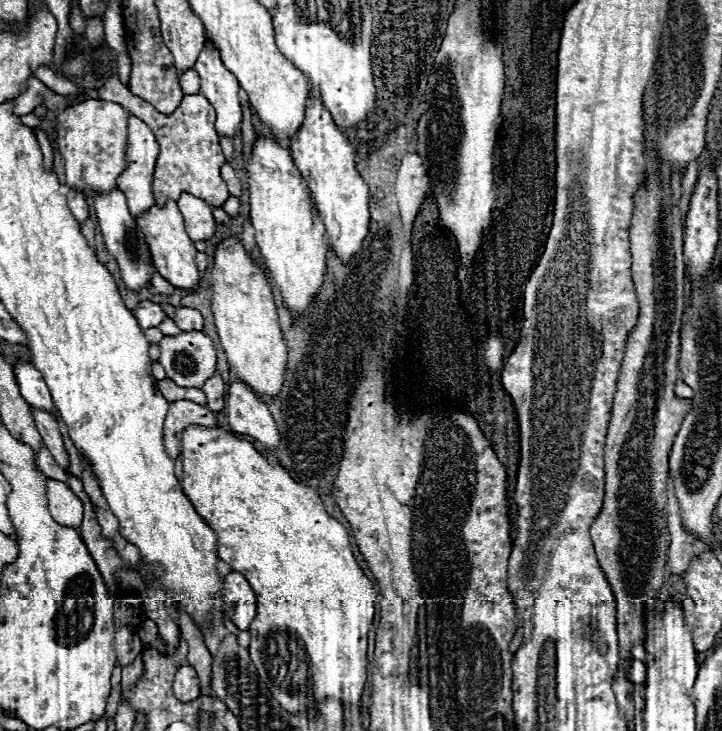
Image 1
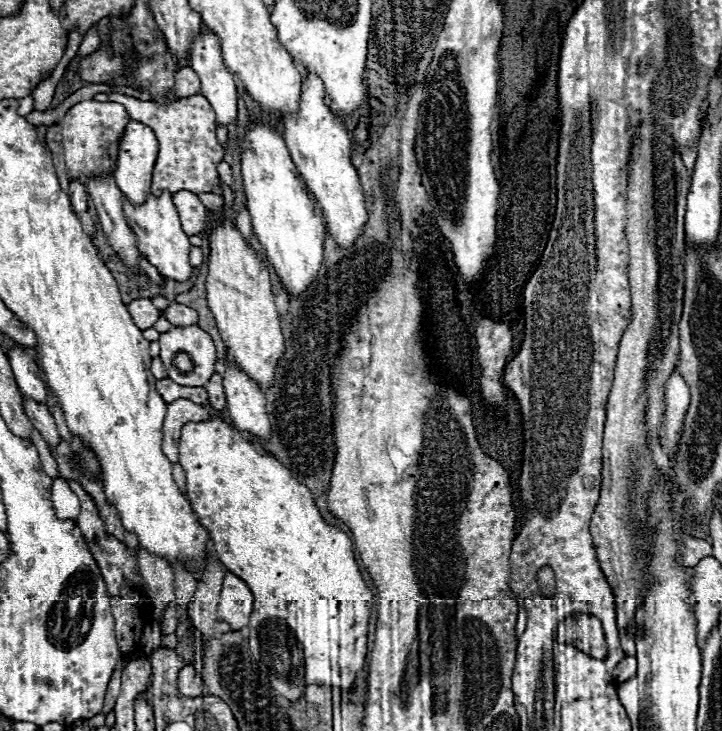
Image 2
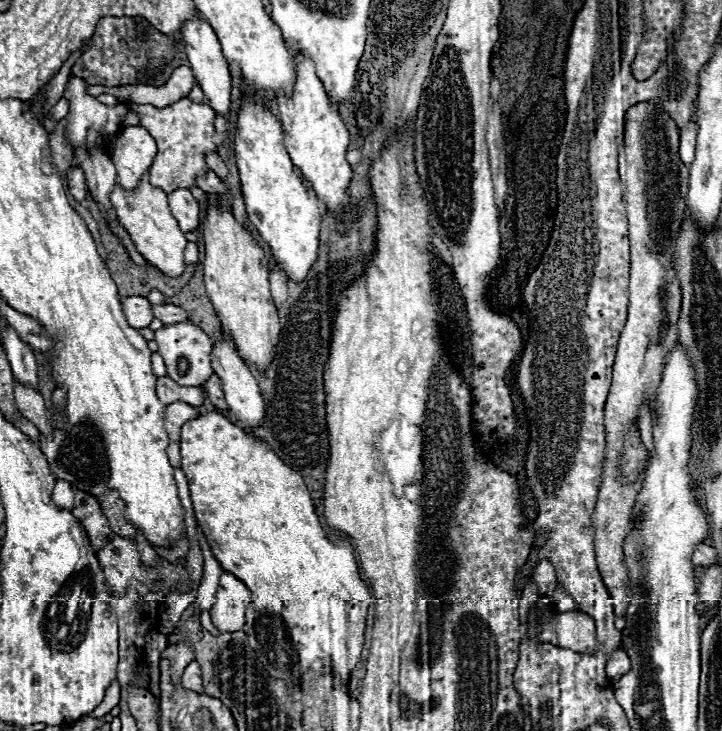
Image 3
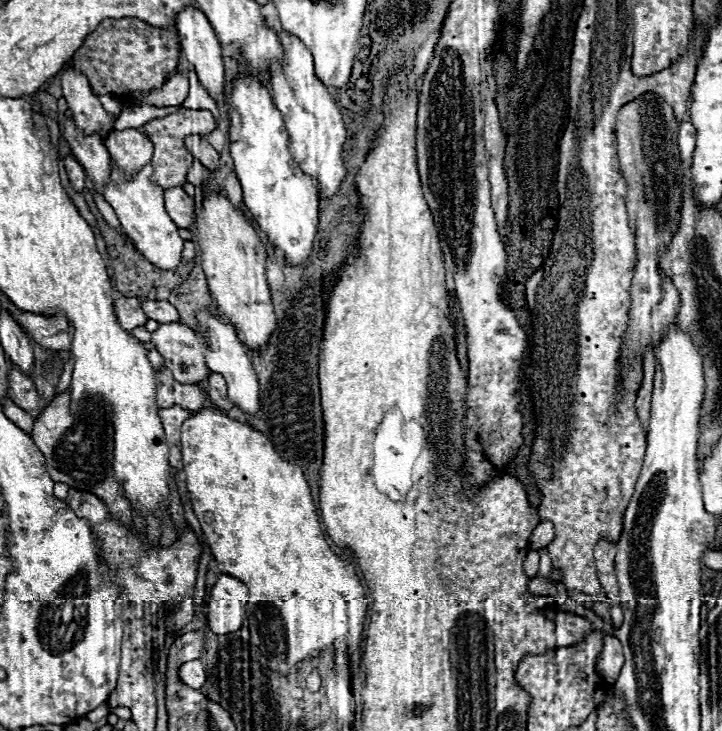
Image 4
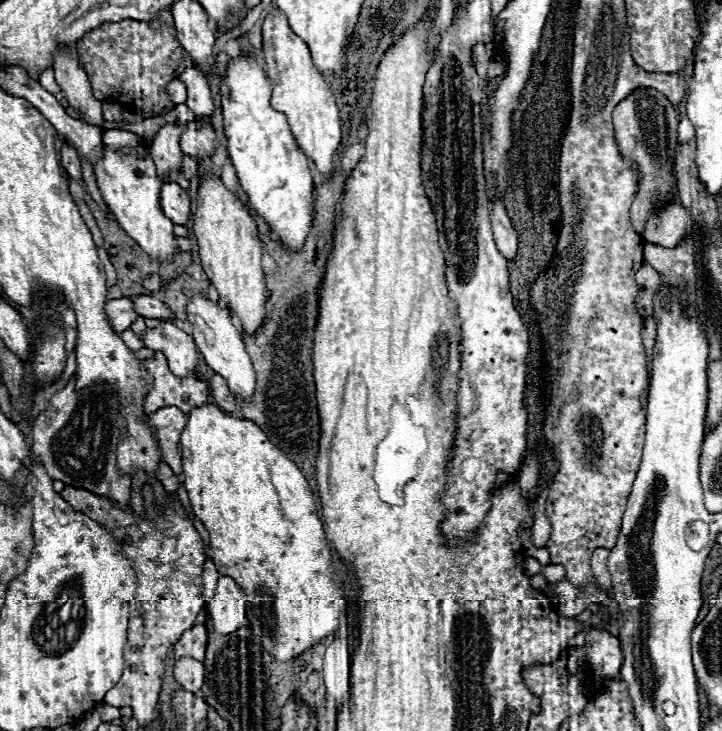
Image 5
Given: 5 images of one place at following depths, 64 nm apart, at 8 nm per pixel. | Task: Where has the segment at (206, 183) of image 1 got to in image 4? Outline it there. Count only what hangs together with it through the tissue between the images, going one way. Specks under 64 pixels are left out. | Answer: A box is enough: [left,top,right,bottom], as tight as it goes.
[142,106,216,190]

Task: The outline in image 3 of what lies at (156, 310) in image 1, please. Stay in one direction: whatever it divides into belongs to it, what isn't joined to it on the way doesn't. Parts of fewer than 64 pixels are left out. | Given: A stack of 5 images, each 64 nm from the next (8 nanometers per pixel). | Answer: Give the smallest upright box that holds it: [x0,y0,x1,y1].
[122,298,154,328]

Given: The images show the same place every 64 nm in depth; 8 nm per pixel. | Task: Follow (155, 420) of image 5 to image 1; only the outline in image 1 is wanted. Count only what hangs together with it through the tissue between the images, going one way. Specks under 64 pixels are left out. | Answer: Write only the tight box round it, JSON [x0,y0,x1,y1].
[164,400,218,458]

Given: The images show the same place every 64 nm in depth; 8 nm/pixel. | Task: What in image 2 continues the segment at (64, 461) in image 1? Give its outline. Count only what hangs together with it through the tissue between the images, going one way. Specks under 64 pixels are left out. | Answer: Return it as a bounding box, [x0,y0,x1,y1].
[24,398,60,448]

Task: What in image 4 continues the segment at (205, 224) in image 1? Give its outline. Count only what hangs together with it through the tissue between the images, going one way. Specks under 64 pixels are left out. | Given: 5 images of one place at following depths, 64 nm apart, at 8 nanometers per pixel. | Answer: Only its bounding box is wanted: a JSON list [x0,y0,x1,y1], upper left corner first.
[164,188,194,228]

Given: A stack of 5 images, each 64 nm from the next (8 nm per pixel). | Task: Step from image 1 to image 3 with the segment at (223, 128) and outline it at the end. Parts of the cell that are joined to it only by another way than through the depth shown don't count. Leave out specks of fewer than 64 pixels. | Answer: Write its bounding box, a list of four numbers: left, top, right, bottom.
[184,18,232,116]

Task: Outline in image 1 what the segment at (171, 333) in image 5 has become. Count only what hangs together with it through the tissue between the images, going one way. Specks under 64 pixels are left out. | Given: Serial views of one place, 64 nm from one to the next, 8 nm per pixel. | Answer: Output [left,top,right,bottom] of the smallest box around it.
[160,330,216,388]

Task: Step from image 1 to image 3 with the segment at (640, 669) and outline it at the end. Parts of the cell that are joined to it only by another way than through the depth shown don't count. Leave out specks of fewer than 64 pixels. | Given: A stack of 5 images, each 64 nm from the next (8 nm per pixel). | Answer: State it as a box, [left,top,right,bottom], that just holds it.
[606,650,630,682]

